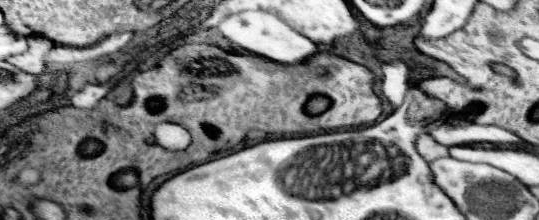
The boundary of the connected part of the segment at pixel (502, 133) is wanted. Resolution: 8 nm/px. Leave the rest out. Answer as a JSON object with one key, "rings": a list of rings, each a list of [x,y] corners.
{"rings":[[[469,124],[469,126],[439,126],[435,130],[429,130],[429,134],[443,142],[445,146],[465,146],[475,142],[489,142],[489,144],[515,144],[523,142],[509,130],[501,130],[497,126],[481,126],[481,124]]]}

